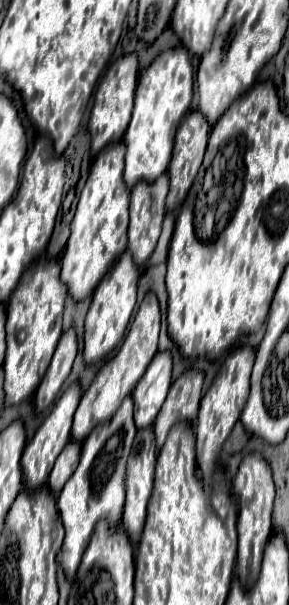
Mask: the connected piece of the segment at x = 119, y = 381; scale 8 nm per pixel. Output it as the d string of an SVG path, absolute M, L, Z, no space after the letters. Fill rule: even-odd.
M147 293L143 303L139 305L139 311L129 327L129 333L121 345L121 349L117 351L117 355L107 361L101 371L95 375L91 387L83 393L81 403L75 411L75 419L73 419L73 429L71 429L71 441L79 441L83 443L87 439L87 433L91 433L91 429L103 421L111 421L111 417L115 415L115 409L119 409L123 397L131 395L131 391L135 389L137 381L143 377L147 365L151 363L151 359L157 353L157 341L159 341L159 327L161 327L161 311L159 311L159 301L155 297L155 293Z

